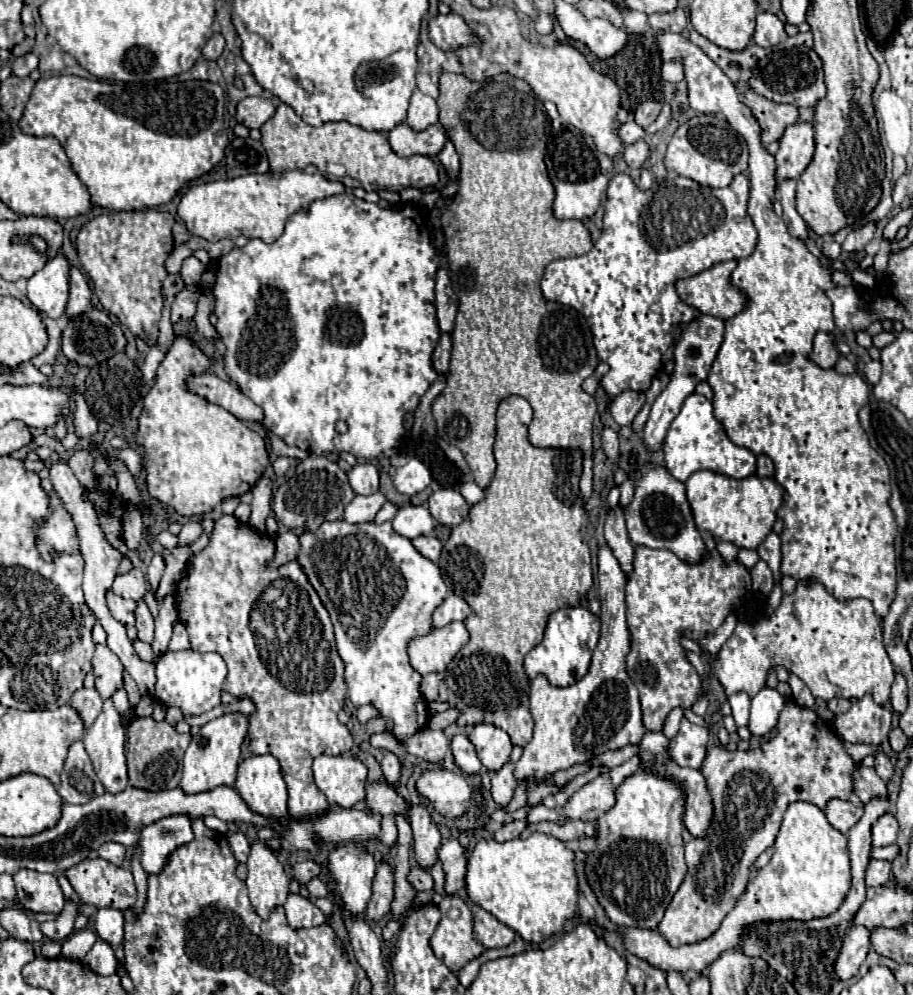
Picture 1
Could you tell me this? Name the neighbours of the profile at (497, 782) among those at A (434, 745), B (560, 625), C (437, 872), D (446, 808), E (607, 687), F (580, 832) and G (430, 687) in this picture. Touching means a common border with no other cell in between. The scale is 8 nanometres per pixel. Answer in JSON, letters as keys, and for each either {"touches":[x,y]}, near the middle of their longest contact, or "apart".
{"A":"apart","B":"apart","C":"apart","D":"apart","E":{"touches":[515,765]},"F":"apart","G":"apart"}

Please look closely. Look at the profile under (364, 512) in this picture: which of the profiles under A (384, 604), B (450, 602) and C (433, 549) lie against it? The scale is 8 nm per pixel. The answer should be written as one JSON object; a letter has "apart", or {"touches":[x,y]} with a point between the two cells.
{"A":{"touches":[356,523]},"B":"apart","C":"apart"}

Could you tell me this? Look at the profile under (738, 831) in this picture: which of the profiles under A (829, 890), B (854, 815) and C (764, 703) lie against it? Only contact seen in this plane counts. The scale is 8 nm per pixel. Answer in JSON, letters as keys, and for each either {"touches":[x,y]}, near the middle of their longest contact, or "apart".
{"A":{"touches":[714,932]},"B":{"touches":[836,798]},"C":{"touches":[777,721]}}

